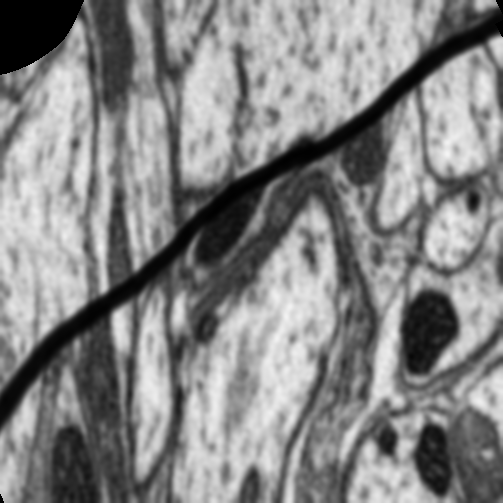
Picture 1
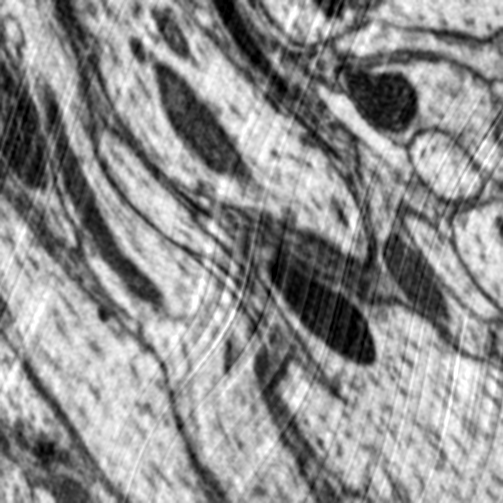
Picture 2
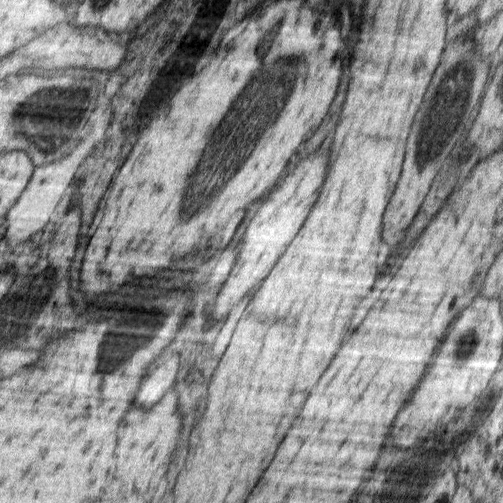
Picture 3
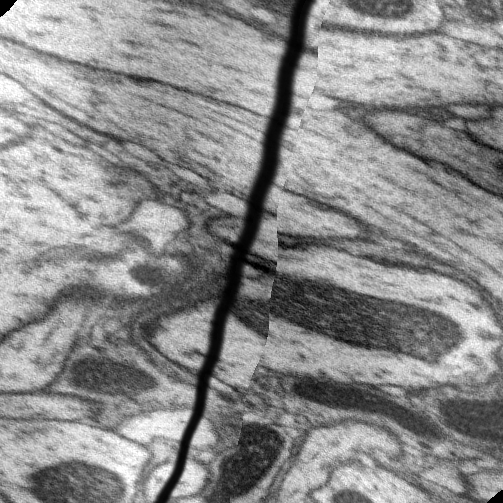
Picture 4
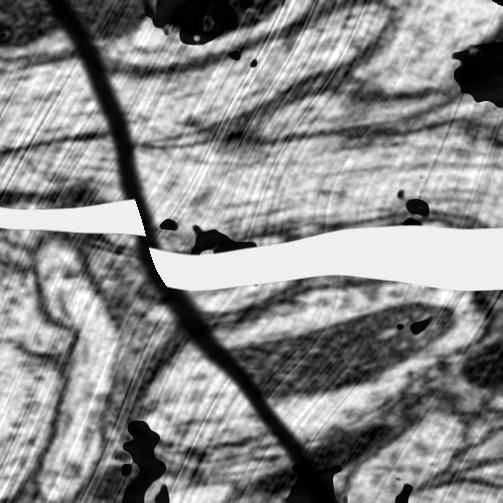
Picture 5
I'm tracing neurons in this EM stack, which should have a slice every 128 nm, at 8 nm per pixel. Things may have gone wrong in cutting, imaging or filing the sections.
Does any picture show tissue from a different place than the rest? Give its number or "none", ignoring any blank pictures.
none

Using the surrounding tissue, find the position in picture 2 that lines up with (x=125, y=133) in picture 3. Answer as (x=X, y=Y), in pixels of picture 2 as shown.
(x=316, y=116)

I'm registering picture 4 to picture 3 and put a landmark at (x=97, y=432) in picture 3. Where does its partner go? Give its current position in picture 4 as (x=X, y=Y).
(x=66, y=225)

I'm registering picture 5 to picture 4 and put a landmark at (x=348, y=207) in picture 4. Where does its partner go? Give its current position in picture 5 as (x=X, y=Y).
(x=285, y=212)

